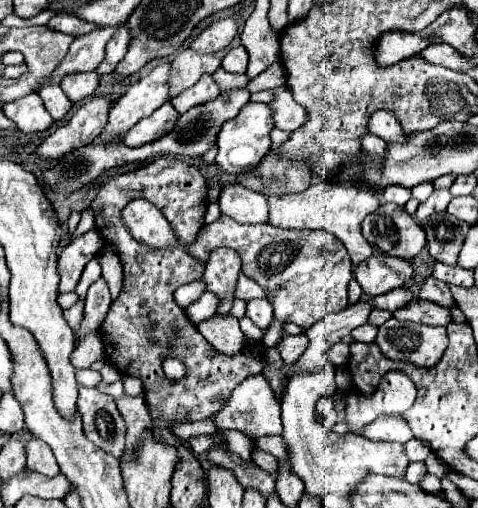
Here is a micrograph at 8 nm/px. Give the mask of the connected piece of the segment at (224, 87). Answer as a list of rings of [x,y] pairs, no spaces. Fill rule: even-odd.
[[[218,67],[212,77],[214,77],[216,85],[220,87],[220,95],[222,95],[222,97],[226,97],[226,93],[230,93],[230,91],[234,91],[234,89],[244,89],[244,87],[248,85],[248,81],[250,81],[246,73],[234,75],[234,73],[224,71],[222,67]]]

